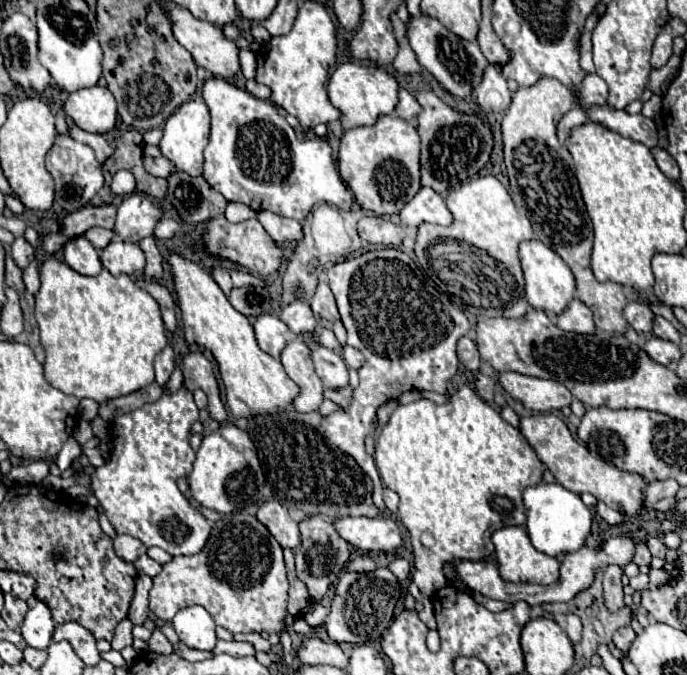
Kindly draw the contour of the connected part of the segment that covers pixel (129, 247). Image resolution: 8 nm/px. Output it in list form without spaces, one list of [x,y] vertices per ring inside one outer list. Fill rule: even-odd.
[[[119,238],[109,242],[109,246],[101,250],[99,258],[103,268],[109,270],[113,276],[127,274],[131,278],[139,278],[145,268],[145,254],[141,252],[141,248]]]

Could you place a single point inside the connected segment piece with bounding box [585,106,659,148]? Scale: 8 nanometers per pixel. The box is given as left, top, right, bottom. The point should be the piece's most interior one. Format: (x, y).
(635, 126)

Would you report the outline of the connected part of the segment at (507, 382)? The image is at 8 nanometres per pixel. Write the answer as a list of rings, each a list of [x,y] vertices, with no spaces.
[[[503,372],[499,374],[499,384],[513,396],[513,400],[535,412],[561,410],[573,400],[571,392],[555,380],[541,380],[517,372]]]

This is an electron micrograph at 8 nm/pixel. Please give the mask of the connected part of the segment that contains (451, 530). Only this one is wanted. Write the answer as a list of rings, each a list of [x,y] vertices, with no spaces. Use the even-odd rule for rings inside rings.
[[[461,386],[447,404],[439,406],[433,404],[431,400],[419,400],[413,404],[401,404],[389,418],[389,424],[379,432],[375,443],[375,462],[381,474],[381,480],[387,488],[391,488],[393,492],[399,494],[399,520],[401,524],[409,530],[411,534],[411,544],[413,544],[413,574],[411,580],[417,584],[417,588],[425,594],[425,596],[432,597],[439,588],[444,587],[447,582],[443,574],[443,566],[447,562],[455,562],[455,560],[483,560],[487,556],[491,556],[495,552],[493,542],[491,542],[491,534],[499,528],[505,526],[525,526],[525,510],[523,510],[523,490],[529,486],[537,486],[543,480],[543,472],[545,466],[539,460],[537,452],[529,446],[529,442],[521,436],[521,432],[517,428],[513,428],[509,422],[505,422],[501,418],[501,414],[497,410],[493,410],[485,400],[481,400],[469,386]]]

